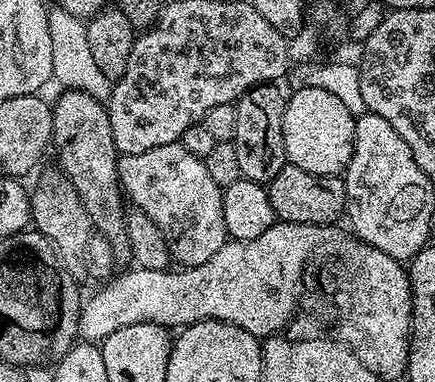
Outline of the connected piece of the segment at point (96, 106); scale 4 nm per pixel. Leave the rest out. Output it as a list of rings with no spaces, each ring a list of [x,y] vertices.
[[[71,91],[60,92],[62,95],[52,100],[53,108],[53,142],[52,150],[57,150],[60,170],[75,185],[81,207],[87,213],[89,222],[93,224],[94,232],[107,237],[111,243],[114,260],[118,264],[130,262],[129,238],[125,228],[127,207],[121,204],[123,188],[117,175],[117,146],[111,133],[109,108],[104,102],[91,93]]]

